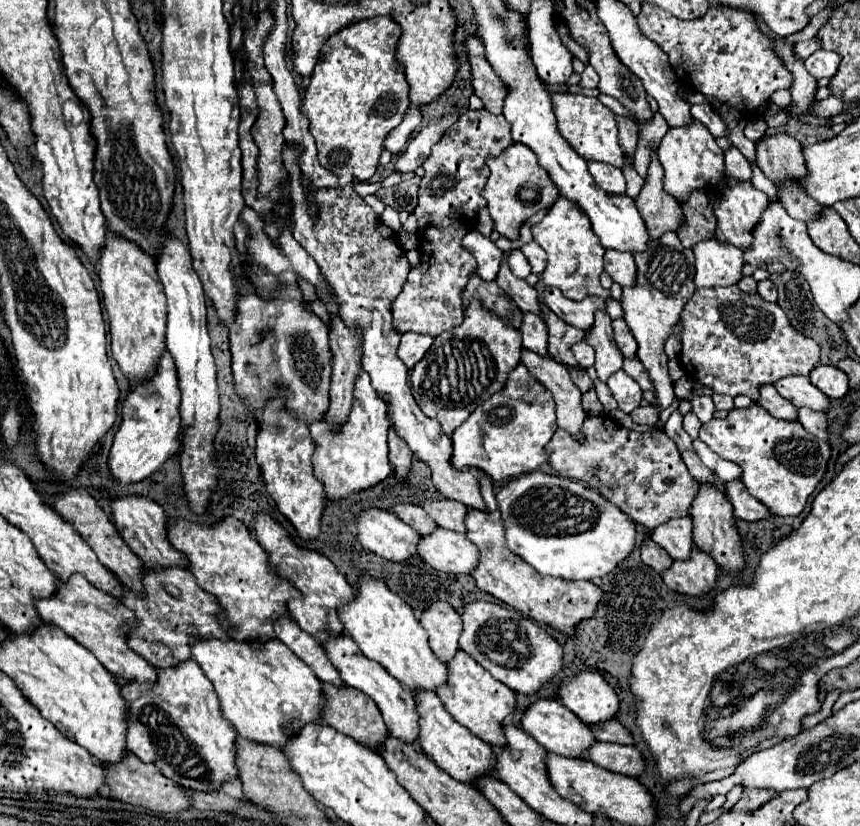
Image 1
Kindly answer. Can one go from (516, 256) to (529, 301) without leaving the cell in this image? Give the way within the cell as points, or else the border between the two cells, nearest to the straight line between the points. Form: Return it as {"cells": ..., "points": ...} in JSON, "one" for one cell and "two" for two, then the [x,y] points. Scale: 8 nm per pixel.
{"cells":"two","points":[[510,251],[508,264],[511,268],[511,271],[513,272],[513,275],[516,275],[517,277],[520,277],[521,279],[525,280]]}

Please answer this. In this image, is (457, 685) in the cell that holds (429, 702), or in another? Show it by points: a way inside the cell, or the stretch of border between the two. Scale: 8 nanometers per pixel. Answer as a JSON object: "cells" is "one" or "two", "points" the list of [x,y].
{"cells":"two","points":[[435,692],[455,721],[469,729],[471,733],[474,733],[485,743],[497,749]]}

